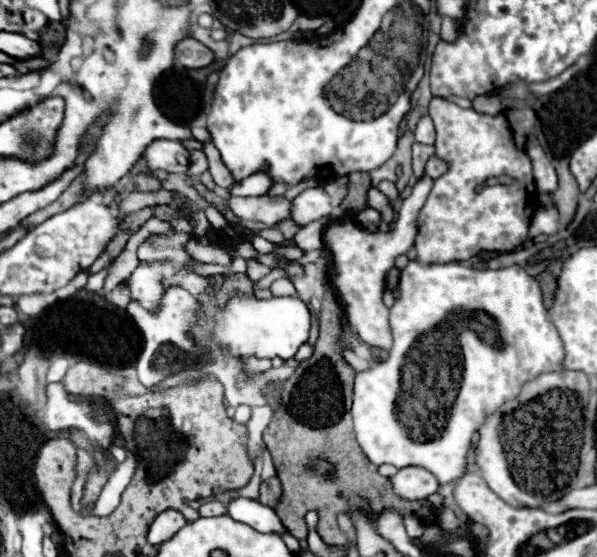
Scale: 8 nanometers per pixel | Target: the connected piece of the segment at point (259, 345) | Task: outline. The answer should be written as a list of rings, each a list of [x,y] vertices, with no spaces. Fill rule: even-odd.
[[[234,290],[228,296],[226,304],[216,310],[212,336],[236,360],[248,360],[252,356],[268,360],[278,356],[282,360],[288,360],[308,340],[308,332],[310,332],[310,312],[300,298],[272,296],[268,300],[258,300],[254,294]],[[250,330],[252,340],[244,340],[244,336],[248,336]]]

